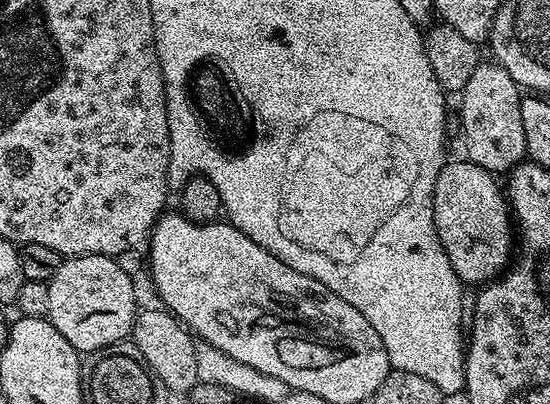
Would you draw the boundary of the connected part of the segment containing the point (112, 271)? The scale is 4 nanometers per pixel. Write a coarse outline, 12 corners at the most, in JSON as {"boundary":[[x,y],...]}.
{"boundary":[[115,258],[63,259],[51,322],[90,355],[130,334],[132,276]]}

